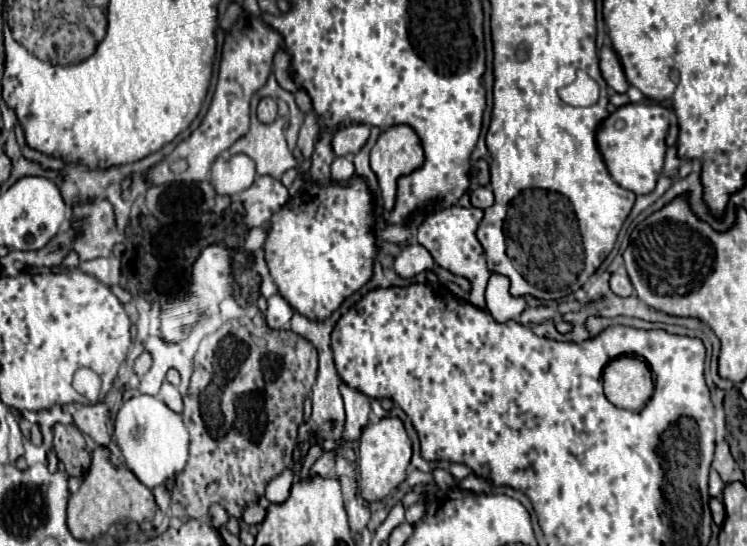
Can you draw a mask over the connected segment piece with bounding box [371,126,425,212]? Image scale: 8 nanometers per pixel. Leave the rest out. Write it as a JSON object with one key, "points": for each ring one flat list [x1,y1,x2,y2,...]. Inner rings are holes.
{"points":[[393,126,393,128,387,128,385,132,381,132,377,144,371,150,371,168,373,168,375,176,377,176,381,200,383,200,383,206,385,206,387,212,391,212,395,208,397,180,401,176,407,176,407,174,419,170,423,166,423,162,425,162,423,148,421,148,421,142,415,136,413,128,409,128,409,126]]}

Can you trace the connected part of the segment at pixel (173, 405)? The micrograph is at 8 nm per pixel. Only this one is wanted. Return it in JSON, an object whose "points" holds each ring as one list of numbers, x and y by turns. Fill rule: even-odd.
{"points":[[165,382,165,384,161,386,157,398,159,398,161,402,165,402,173,412,177,412,177,414,183,412,183,398,181,398,179,390,177,390,175,386,171,386,169,382]]}

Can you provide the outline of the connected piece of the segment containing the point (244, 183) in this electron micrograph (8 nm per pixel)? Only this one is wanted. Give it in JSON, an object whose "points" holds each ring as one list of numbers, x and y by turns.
{"points":[[245,154,235,156,219,156,211,166,211,182,219,194,235,196,249,188,255,180,257,172,253,168,253,160]]}

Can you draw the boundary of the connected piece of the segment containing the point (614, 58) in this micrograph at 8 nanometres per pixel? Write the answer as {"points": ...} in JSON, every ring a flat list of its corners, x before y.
{"points":[[601,48,601,74,605,78,605,82,609,84,609,88,613,88,617,94,625,94,629,88,629,82,625,78,623,66,619,62,619,56,613,52,613,48]]}

